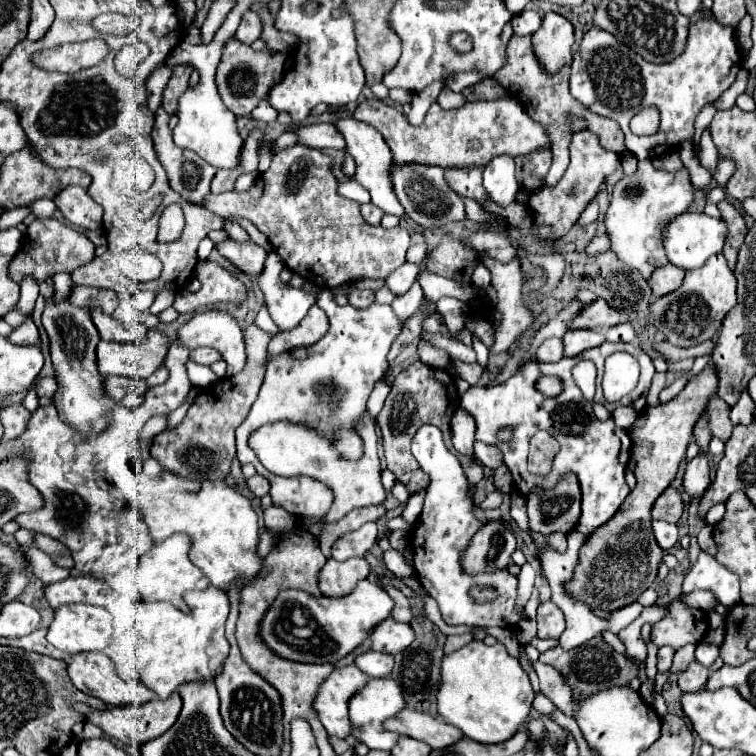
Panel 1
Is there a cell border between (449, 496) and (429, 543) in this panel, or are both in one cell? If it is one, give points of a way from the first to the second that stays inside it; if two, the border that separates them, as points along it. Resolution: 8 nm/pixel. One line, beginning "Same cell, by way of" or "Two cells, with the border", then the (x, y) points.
Same cell, by way of (439, 520)

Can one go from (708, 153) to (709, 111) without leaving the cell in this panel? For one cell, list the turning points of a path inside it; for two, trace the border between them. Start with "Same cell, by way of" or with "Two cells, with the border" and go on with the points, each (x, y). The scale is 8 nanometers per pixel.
Two cells, with the border (699, 159), (701, 151), (701, 136), (705, 129), (709, 126)

